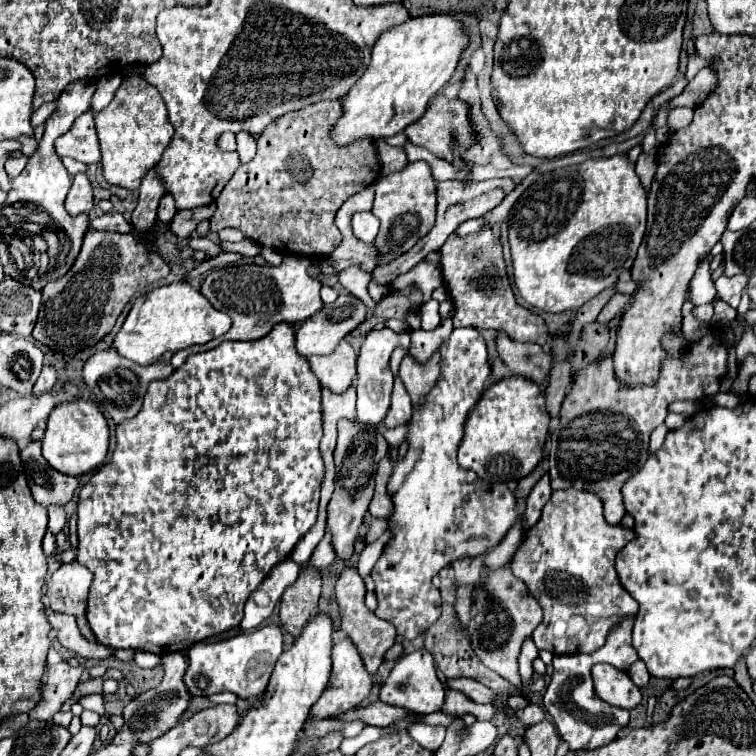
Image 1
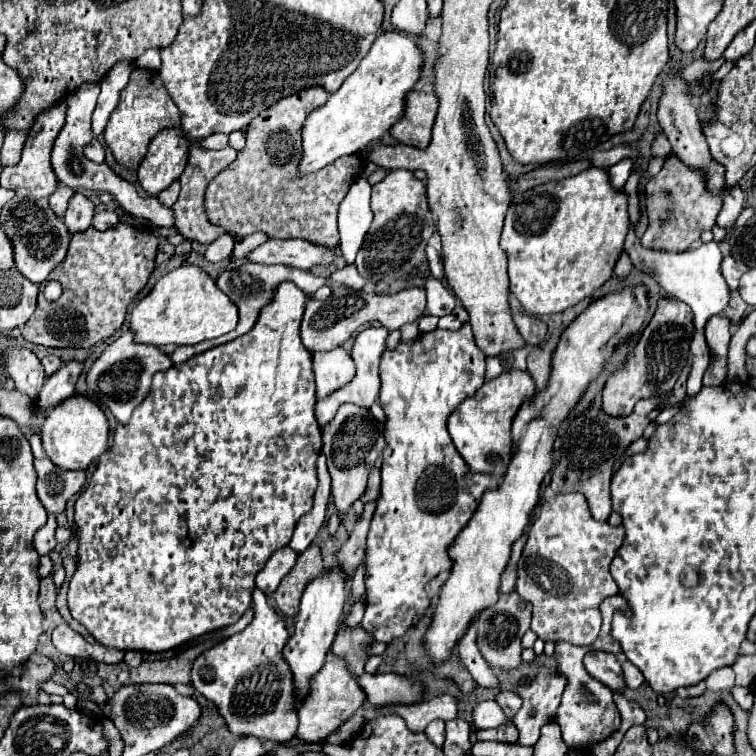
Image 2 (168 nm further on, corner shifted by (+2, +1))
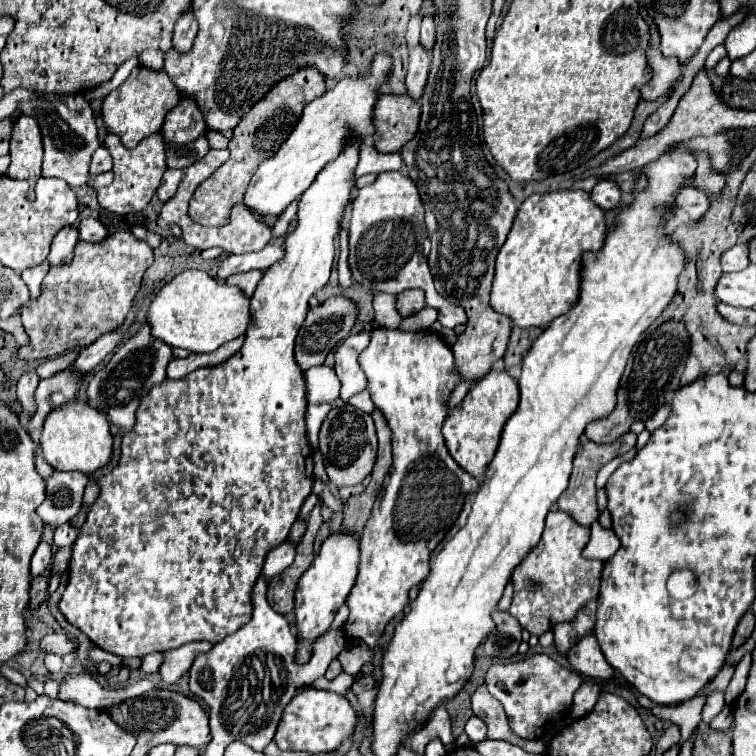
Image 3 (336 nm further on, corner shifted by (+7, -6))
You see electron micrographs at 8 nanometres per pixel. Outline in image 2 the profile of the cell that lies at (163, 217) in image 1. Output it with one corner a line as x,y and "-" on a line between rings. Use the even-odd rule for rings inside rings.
174,181
170,187
166,187
162,193
158,193
158,199
162,201
162,205
170,207
170,205
174,205
174,201
178,199
178,191
180,191
180,183

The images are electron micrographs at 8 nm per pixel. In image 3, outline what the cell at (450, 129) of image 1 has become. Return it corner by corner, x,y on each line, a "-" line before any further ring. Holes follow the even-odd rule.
381,94
375,106
373,144
379,152
399,152
417,134
421,106
411,96

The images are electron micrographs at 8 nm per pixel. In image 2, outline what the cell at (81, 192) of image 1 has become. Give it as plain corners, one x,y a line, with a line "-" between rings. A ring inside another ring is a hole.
76,193
74,201
70,201
68,211
64,215
64,223
68,227
68,233
74,235
78,231
86,231
92,223
92,217
94,217
94,203
88,197

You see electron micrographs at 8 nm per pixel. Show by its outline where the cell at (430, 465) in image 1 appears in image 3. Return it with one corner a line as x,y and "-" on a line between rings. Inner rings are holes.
375,328
359,364
369,380
371,400
387,420
393,448
389,476
361,534
359,572
347,598
351,614
343,626
347,638
359,638
373,648
385,626
403,614
409,590
429,576
431,552
451,530
465,496
477,490
479,482
455,464
441,436
449,398
461,382
461,374
455,368
453,350
439,334

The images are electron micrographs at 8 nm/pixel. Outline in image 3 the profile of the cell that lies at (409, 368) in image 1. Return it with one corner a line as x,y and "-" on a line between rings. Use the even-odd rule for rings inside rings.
425,306
423,310
419,310
417,314
409,316
409,318
403,318
401,320
401,330
425,330
433,324
433,320
437,320
437,310

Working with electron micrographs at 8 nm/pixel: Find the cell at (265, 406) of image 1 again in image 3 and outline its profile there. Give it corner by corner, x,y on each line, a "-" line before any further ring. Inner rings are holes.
353,142
345,152
329,162
315,178
311,188
301,196
299,210
297,210
297,226
287,236
285,242
285,258
277,264
273,264
261,278
253,298
251,298
251,316
253,316
253,328
245,334
245,342
237,354
233,354
229,360
225,360
221,366
211,368
199,368
191,372
189,376
181,380
163,380
161,384
153,386
145,400
141,400
141,406
137,410
135,426
121,436
121,458
117,466
97,480
99,496
95,504
87,512
87,520
81,526
81,534
77,542
73,544
73,558
69,566
69,584
59,600
59,610
65,616
65,620
79,628
95,646
101,646
101,650
111,652
121,658
141,658
153,652
167,652
173,648
179,648
193,640
207,640
207,642
221,642
225,636
237,632
241,624
247,624
251,618
251,590
261,574
263,560
269,550
277,548
287,540
289,528
299,516
299,510
305,502
305,498
311,494
313,486
313,448
307,438
305,430
305,374
295,362
295,338
297,332
305,320
305,314
309,310
309,298
327,284
331,274
331,264
335,256
335,236
339,222
349,206
349,192
353,188
353,170
359,160
359,142

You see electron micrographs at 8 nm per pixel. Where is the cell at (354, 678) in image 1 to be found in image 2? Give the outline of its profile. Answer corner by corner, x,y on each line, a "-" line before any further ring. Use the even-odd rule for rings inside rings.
334,657
326,659
324,667
312,677
310,681
310,693
300,701
298,705
298,729
296,739
306,743
322,743
326,737
330,737
344,721
348,721
366,701
366,693
356,683
356,677
352,673
346,673

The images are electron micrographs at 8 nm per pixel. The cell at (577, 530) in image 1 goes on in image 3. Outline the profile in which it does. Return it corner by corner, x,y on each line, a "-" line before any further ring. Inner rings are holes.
553,508
547,516
545,530
537,542
537,548
533,548
533,552
529,552
529,556
525,556
525,560
515,568
511,578
515,594
509,612
531,636
541,636
561,622
573,622
577,612
589,600
599,596
603,562
587,560
581,556
589,536
589,528
577,524
567,512

